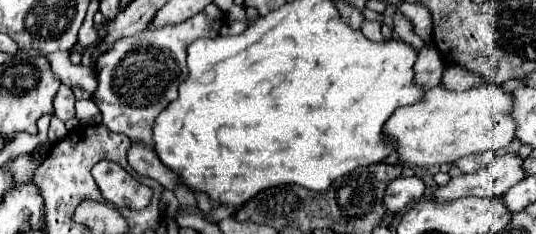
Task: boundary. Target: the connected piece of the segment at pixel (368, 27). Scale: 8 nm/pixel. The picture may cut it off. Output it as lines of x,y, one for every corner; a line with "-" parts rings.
364,19
364,21
362,21
362,33
364,33
366,37
370,37
370,39
382,39
382,35
380,35
380,25
378,25
376,21

